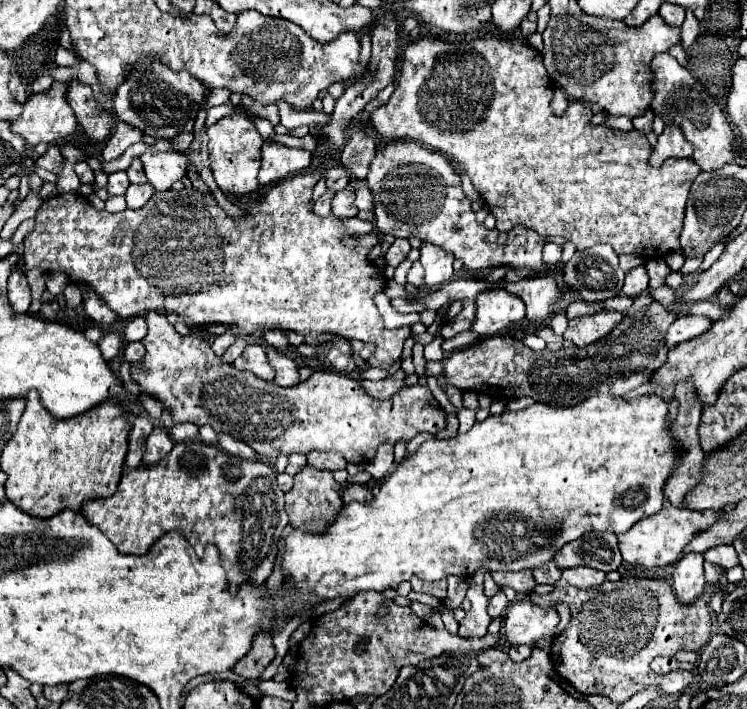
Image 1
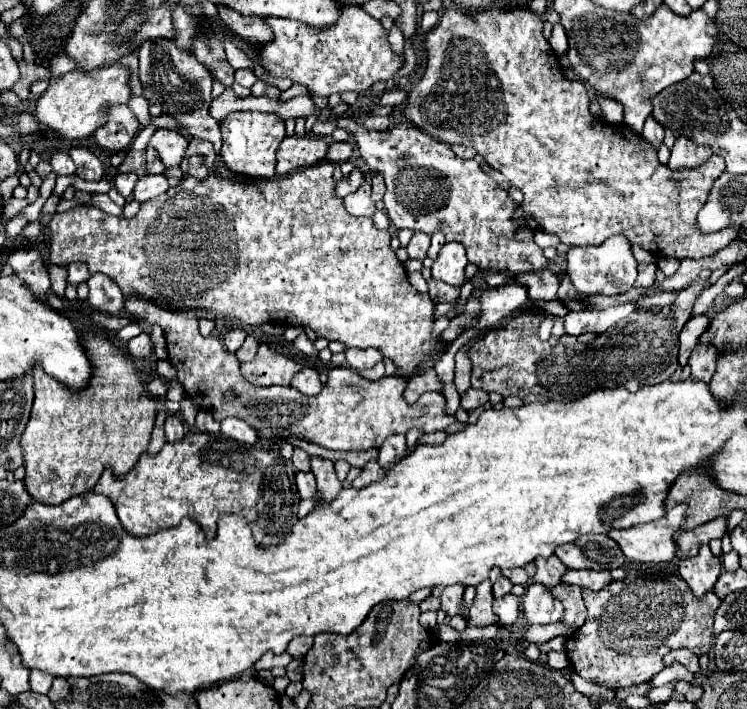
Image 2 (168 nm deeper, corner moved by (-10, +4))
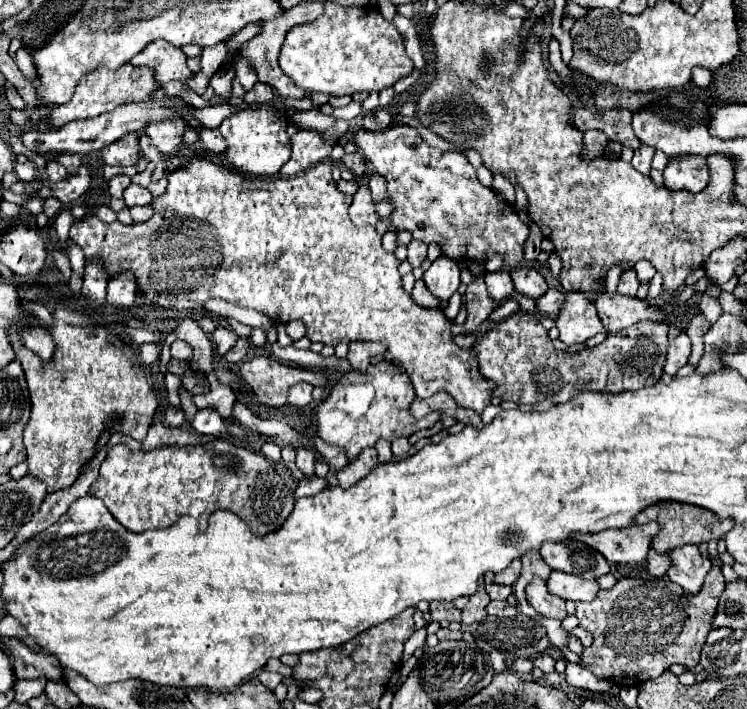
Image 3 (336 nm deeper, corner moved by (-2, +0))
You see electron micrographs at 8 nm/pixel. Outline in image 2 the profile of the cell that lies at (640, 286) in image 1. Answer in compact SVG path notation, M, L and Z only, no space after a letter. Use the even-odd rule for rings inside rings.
M638 263L638 279L636 285L638 289L648 289L654 283L654 273L656 273L656 265L654 263Z

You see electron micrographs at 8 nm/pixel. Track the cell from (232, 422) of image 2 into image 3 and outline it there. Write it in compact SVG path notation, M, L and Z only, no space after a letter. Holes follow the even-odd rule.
M198 411L196 417L190 421L190 427L200 431L202 435L214 435L214 437L232 437L226 421L216 411Z

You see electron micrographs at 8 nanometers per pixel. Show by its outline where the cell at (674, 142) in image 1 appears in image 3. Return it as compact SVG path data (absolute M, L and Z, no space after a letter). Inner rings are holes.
M682 155L670 159L664 169L664 185L672 191L686 189L698 193L708 185L706 159L700 155Z

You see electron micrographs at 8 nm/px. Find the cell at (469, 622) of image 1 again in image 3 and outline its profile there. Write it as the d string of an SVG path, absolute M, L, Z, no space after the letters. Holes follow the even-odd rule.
M482 583L478 591L470 597L470 603L462 609L462 623L476 623L486 617L486 605L490 603L490 597L486 593L485 585Z

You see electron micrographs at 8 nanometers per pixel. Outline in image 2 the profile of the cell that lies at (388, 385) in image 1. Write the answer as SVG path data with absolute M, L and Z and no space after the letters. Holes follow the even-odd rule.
M428 367L428 371L424 373L418 373L410 379L408 383L408 389L404 391L404 397L406 401L412 405L418 401L418 397L422 393L428 393L428 391L436 391L436 393L442 393L442 381L438 379L436 371L432 367Z

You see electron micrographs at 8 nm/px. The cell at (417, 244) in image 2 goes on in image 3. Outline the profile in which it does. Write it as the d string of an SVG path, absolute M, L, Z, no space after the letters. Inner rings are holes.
M410 241L408 245L408 263L412 267L420 267L422 261L426 259L426 245L422 241Z

